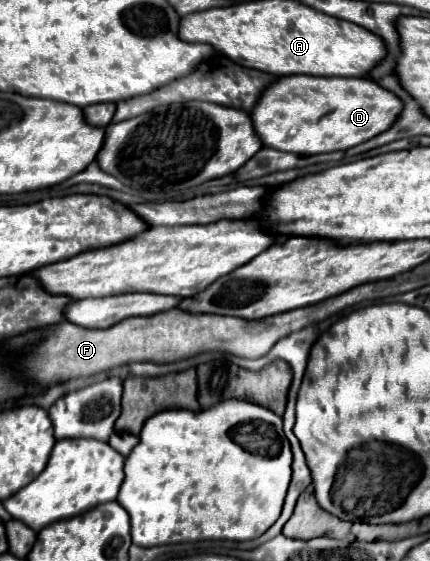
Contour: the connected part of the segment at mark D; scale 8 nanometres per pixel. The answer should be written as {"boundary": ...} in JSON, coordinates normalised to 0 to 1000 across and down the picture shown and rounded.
{"boundary":[[[665,134],[628,148],[581,209],[614,262],[688,276],[772,273],[828,262],[898,234],[935,194],[935,180],[860,141]]]}

